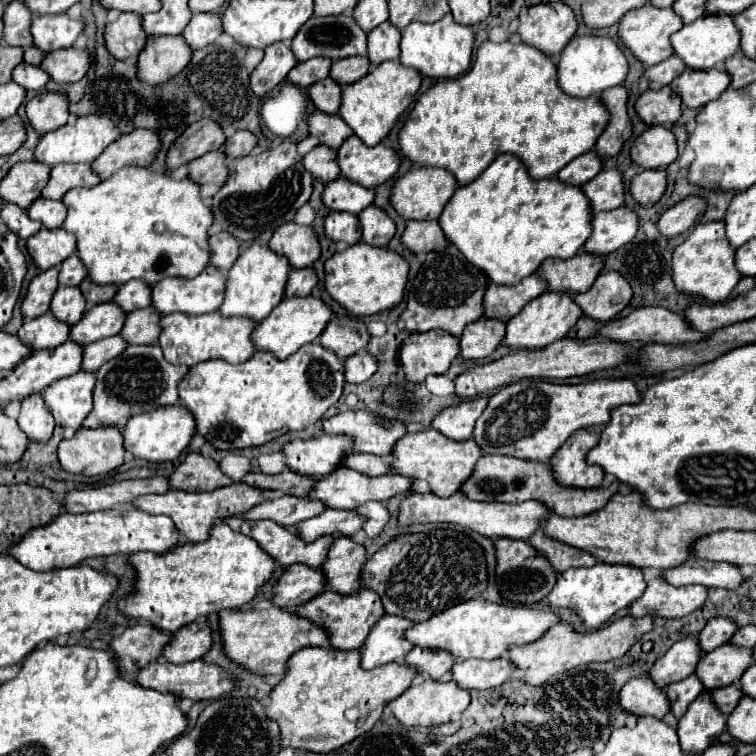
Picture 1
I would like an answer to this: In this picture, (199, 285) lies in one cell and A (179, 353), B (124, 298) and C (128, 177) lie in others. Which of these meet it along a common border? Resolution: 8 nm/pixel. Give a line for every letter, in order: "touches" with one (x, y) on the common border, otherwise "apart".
A: touches (190, 314)
B: touches (151, 294)
C: touches (182, 276)

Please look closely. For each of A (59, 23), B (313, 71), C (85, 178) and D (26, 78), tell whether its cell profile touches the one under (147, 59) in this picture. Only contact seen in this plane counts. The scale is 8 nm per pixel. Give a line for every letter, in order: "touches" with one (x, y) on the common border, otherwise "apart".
A: apart
B: apart
C: apart
D: apart

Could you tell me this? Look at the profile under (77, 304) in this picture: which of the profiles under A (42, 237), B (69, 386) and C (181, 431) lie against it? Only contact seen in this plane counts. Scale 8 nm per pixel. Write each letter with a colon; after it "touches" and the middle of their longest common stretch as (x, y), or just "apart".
A: apart
B: apart
C: apart

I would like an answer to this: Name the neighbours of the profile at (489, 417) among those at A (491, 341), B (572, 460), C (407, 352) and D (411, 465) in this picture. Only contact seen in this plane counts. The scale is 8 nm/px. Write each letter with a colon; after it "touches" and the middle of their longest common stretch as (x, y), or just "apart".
A: apart
B: touches (568, 439)
C: apart
D: touches (477, 445)

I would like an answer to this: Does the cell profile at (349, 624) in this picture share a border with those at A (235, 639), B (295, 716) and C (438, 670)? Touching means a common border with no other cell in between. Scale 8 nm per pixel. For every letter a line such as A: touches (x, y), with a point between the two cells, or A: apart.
A: touches (314, 624)
B: touches (342, 650)
C: apart

